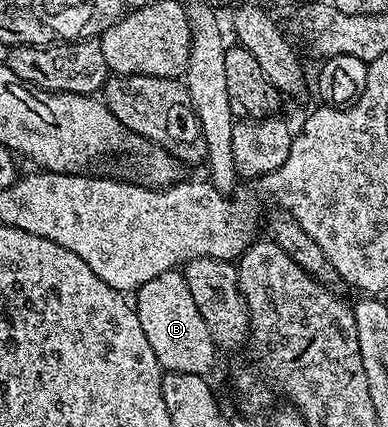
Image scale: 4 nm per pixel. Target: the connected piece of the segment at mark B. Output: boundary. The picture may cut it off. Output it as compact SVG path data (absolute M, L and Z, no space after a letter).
M167 270L161 276L148 280L136 292L134 305L142 323L142 332L146 332L146 340L150 340L150 348L154 348L154 356L158 356L160 365L165 371L207 375L208 369L212 365L214 367L217 365L218 351L210 336L210 328L206 328L206 320L203 320L202 314L195 307L194 296L191 295L189 285L186 284L181 271Z

